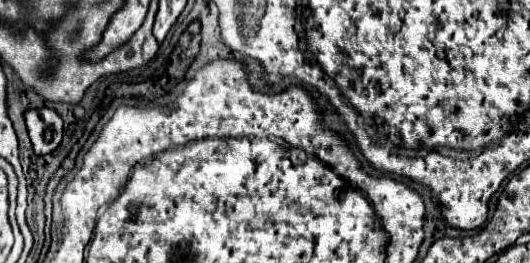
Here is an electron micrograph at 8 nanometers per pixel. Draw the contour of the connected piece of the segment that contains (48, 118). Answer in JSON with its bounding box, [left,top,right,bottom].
[25,108,63,154]

